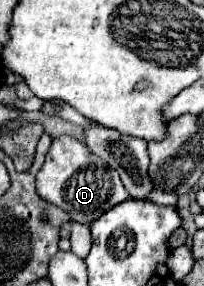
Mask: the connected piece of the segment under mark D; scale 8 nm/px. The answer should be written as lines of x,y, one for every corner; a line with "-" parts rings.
59,136
53,140
47,160
43,168
37,172
37,192
47,200
69,212
71,220
91,224
101,214
111,210
115,204
131,198
119,178
119,174
109,168
99,156
91,154
89,148
71,138
71,136

